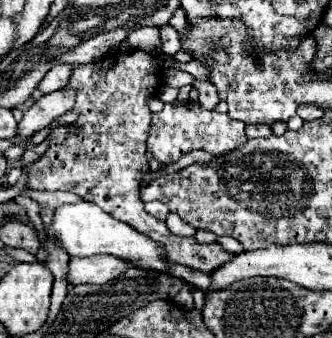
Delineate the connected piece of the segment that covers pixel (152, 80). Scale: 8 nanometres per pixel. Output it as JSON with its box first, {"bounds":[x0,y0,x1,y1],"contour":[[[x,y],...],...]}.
{"bounds":[27,51,233,273],"contour":[[[131,51],[127,57],[105,57],[99,63],[73,65],[67,87],[75,91],[75,107],[71,111],[79,117],[73,125],[49,129],[47,151],[27,169],[27,189],[73,191],[149,239],[159,241],[167,249],[169,263],[183,263],[211,273],[211,269],[227,263],[233,255],[223,251],[219,243],[199,245],[195,237],[173,235],[163,221],[145,213],[139,197],[143,175],[149,173],[145,157],[153,117],[149,99],[159,93],[161,77],[163,71],[157,65],[156,55],[143,51]]]}

